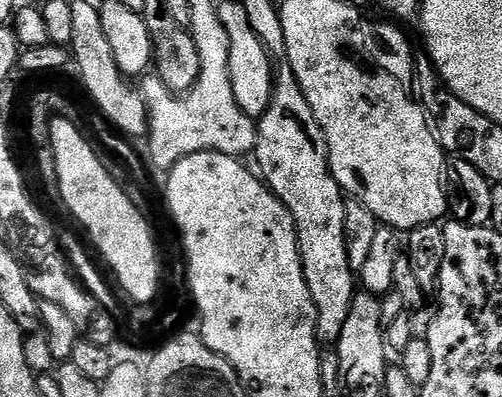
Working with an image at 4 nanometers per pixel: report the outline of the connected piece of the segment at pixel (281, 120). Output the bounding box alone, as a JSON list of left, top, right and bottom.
[253,89,357,343]

